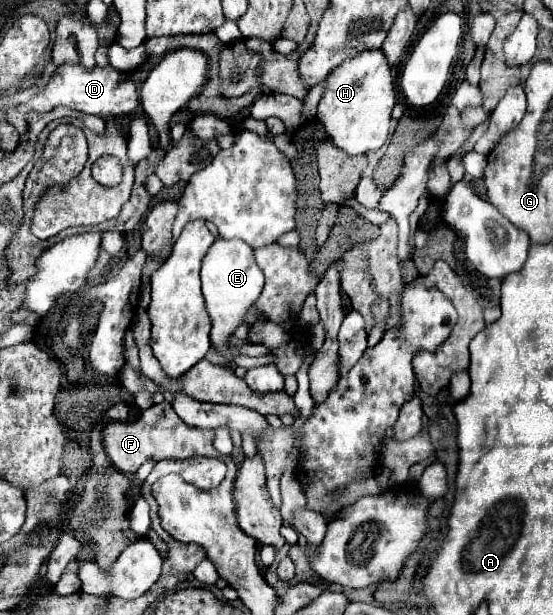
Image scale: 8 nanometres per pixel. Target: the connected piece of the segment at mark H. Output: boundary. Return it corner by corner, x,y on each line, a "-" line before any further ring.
379,49
343,61
325,77
325,89
319,99
315,119
335,147
349,155
365,155
383,147
387,141
391,111
395,103
397,95
393,87
393,75
387,59
383,57
383,51

